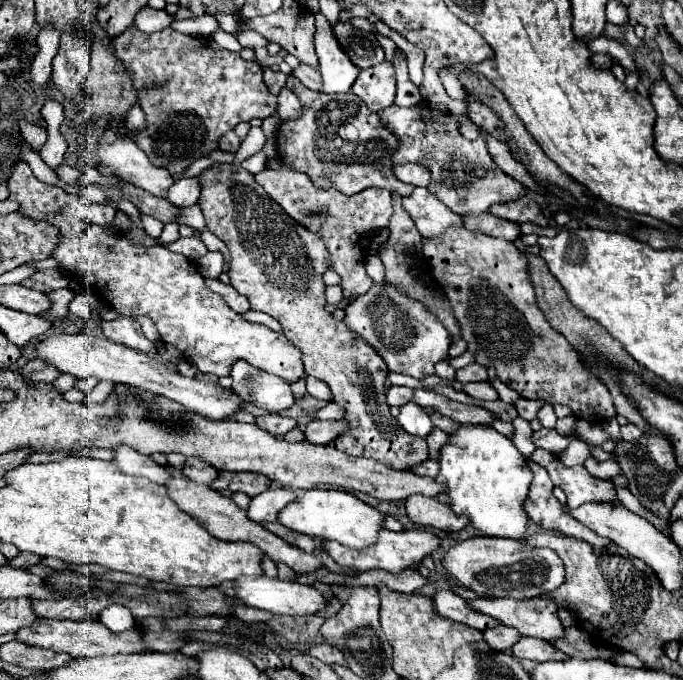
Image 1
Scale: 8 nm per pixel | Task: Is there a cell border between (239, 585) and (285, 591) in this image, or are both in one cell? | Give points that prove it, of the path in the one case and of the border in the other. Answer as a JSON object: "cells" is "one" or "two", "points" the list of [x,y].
{"cells":"one","points":[[263,593]]}

